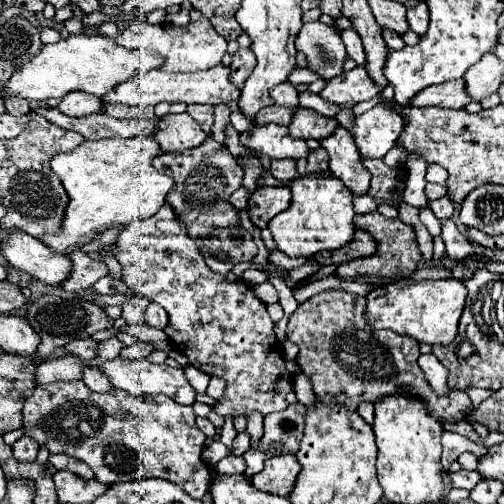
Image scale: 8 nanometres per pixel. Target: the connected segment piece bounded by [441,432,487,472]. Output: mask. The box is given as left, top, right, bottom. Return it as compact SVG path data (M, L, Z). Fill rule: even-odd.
M443 432L443 454L441 454L441 466L443 466L443 472L449 470L451 462L455 462L459 458L459 454L463 452L473 452L475 456L483 458L483 454L487 454L487 448L481 446L481 444L475 444L459 434L453 434L453 432Z

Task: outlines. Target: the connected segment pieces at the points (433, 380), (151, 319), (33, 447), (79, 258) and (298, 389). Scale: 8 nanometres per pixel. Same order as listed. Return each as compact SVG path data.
M421 354L419 356L419 366L421 366L427 382L435 390L435 394L449 394L447 368L433 354Z
M151 302L147 306L147 312L145 312L145 322L149 326L153 326L153 328L161 328L163 330L167 326L167 322L169 322L169 316L167 316L167 312L159 304Z
M23 436L13 444L13 454L19 458L19 462L33 462L37 458L37 452L39 444L35 444L35 440L29 436Z
M81 250L73 252L69 258L73 262L73 270L71 270L71 276L61 286L67 292L79 292L79 290L91 288L99 278L107 276L109 272L103 260L95 260Z
M297 374L295 376L295 394L297 394L301 404L313 404L315 402L311 380L305 374Z

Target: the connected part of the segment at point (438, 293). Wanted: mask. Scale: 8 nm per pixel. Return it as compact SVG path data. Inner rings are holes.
M397 280L387 286L375 288L367 296L367 318L371 328L387 328L403 336L411 336L417 342L449 344L457 336L461 312L465 308L467 288L459 280L423 280L409 282Z

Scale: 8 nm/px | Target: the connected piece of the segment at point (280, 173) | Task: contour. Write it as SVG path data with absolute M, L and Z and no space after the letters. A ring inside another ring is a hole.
M287 158L287 160L271 160L271 174L275 178L279 178L281 182L289 182L289 180L297 178L295 160L291 160L291 158Z

